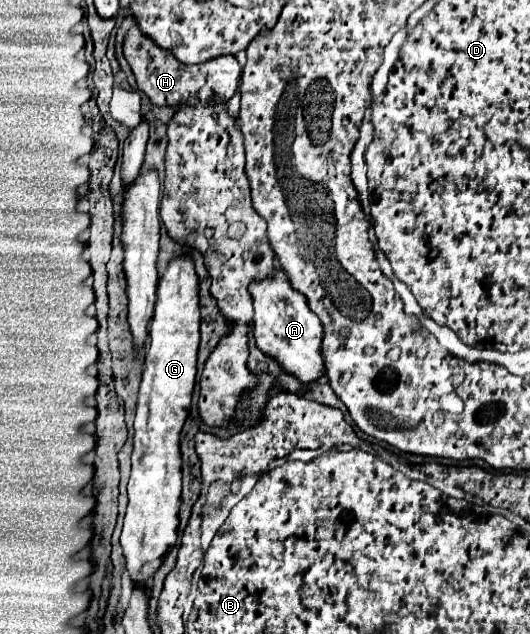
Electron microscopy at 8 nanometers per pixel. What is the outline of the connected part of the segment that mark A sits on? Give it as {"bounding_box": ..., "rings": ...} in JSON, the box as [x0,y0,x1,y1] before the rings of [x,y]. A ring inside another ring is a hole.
{"bounding_box":[250,268,326,386],"rings":[[[278,268],[274,276],[254,282],[250,286],[250,294],[254,298],[256,346],[274,362],[278,362],[284,372],[296,376],[304,386],[322,378],[326,374],[326,362],[322,356],[322,322],[314,312],[310,312],[306,298],[290,288],[286,274]]]}

